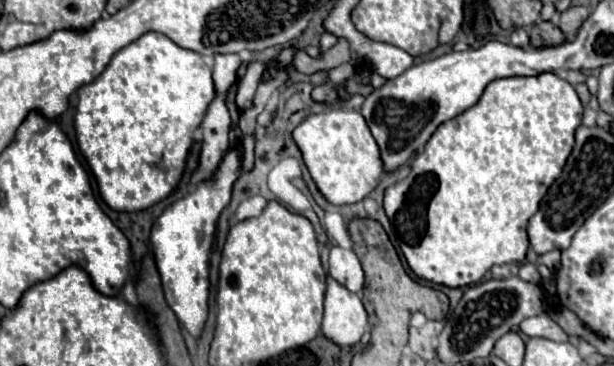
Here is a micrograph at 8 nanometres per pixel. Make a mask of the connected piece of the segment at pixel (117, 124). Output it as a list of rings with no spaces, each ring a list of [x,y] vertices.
[[[151,31],[123,47],[107,69],[93,83],[83,85],[77,95],[77,143],[97,179],[103,201],[115,211],[139,211],[159,203],[177,187],[191,149],[191,135],[201,125],[205,111],[217,93],[211,69],[203,63],[199,53],[179,47],[163,33]]]

